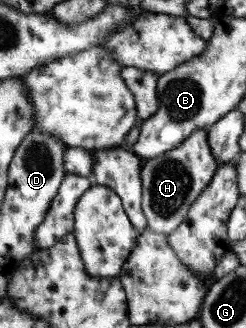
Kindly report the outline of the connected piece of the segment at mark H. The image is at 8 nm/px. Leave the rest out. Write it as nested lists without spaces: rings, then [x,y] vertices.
[[[194,130],[181,144],[164,152],[162,155],[142,161],[140,168],[141,209],[146,218],[146,228],[155,233],[171,234],[178,224],[186,217],[188,206],[194,203],[195,197],[209,184],[217,164],[207,144],[207,135],[204,130]]]

